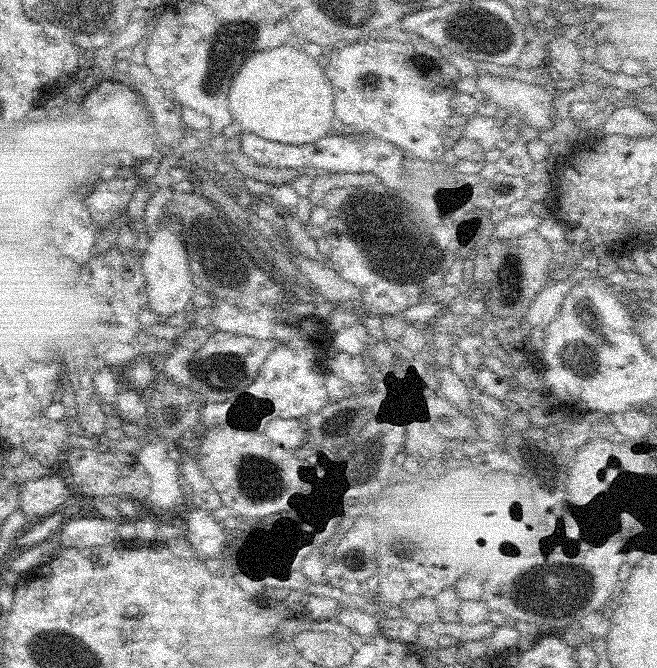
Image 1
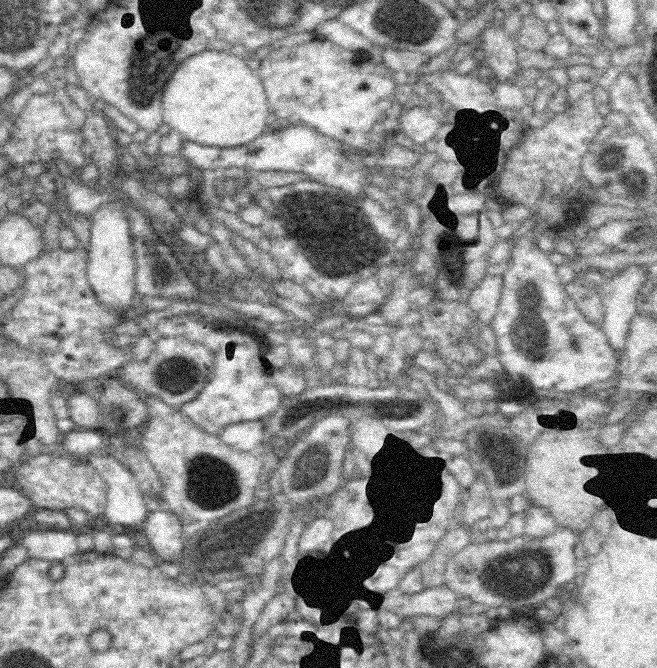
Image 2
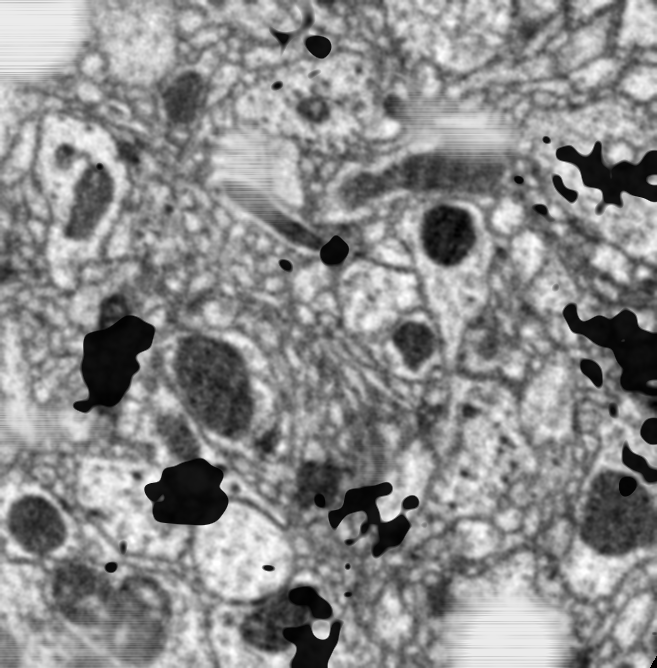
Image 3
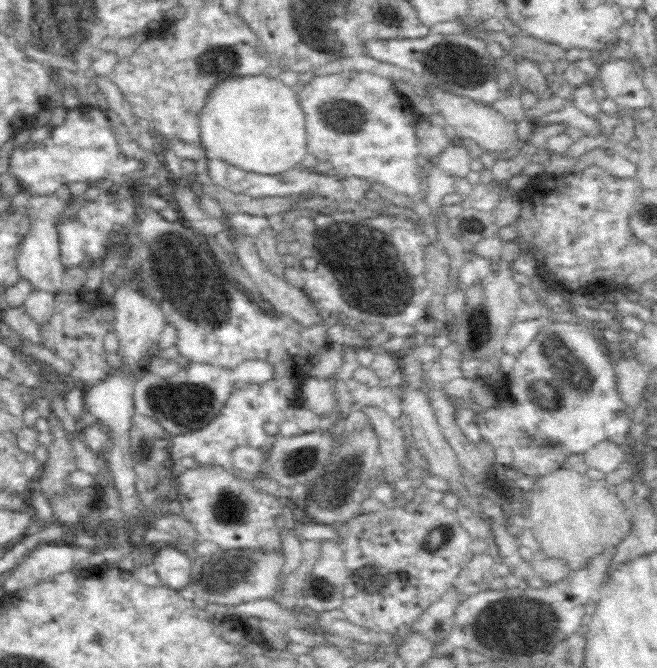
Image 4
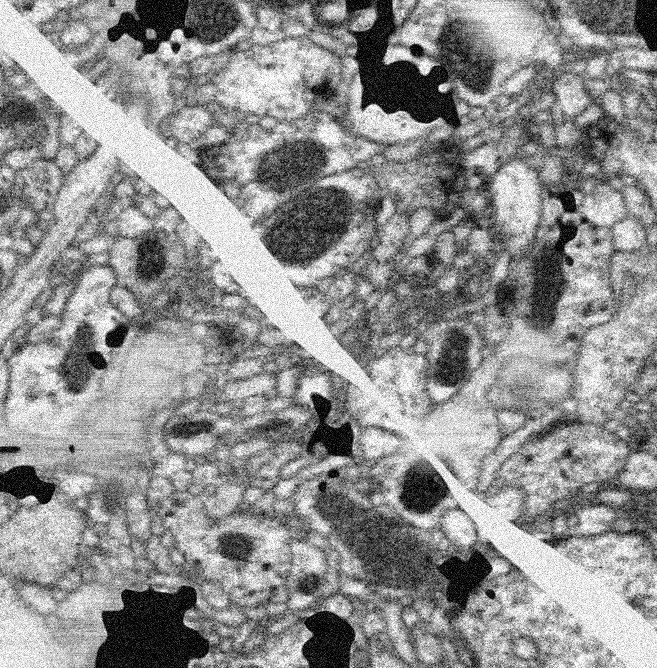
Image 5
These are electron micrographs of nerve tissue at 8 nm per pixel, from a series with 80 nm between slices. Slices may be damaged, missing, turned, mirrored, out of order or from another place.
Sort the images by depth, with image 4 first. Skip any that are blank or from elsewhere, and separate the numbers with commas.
4, 1, 2, 3, 5

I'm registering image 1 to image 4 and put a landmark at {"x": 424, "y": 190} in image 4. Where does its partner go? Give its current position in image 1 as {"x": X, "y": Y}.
{"x": 449, "y": 158}

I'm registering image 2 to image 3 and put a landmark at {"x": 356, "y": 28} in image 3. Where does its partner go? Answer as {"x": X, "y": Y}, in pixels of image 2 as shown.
{"x": 394, "y": 607}

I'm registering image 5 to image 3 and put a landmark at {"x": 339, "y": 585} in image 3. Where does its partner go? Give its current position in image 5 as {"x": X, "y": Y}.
{"x": 505, "y": 110}

